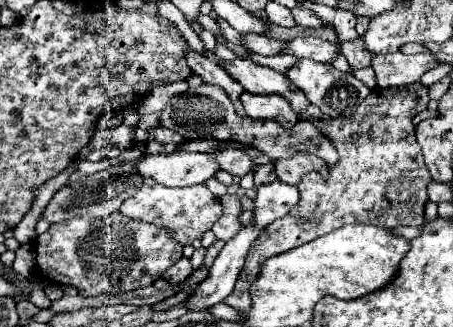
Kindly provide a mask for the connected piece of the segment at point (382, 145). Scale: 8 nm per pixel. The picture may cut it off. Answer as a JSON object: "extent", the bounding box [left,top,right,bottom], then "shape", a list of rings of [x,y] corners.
{"extent":[225,83,431,311],"shape":[[[413,83],[405,89],[373,89],[367,99],[359,105],[357,113],[349,117],[349,137],[337,143],[339,161],[329,167],[329,173],[321,177],[321,173],[307,173],[297,183],[301,193],[299,203],[285,217],[277,219],[269,225],[265,235],[253,243],[245,259],[245,269],[237,279],[233,293],[225,299],[237,311],[251,309],[249,285],[255,281],[263,261],[267,257],[279,255],[303,243],[309,243],[341,225],[349,219],[363,225],[413,225],[421,227],[425,223],[423,209],[427,201],[425,187],[431,181],[421,147],[415,143],[415,125],[413,117],[425,111],[429,105],[429,87],[421,83]]]}

